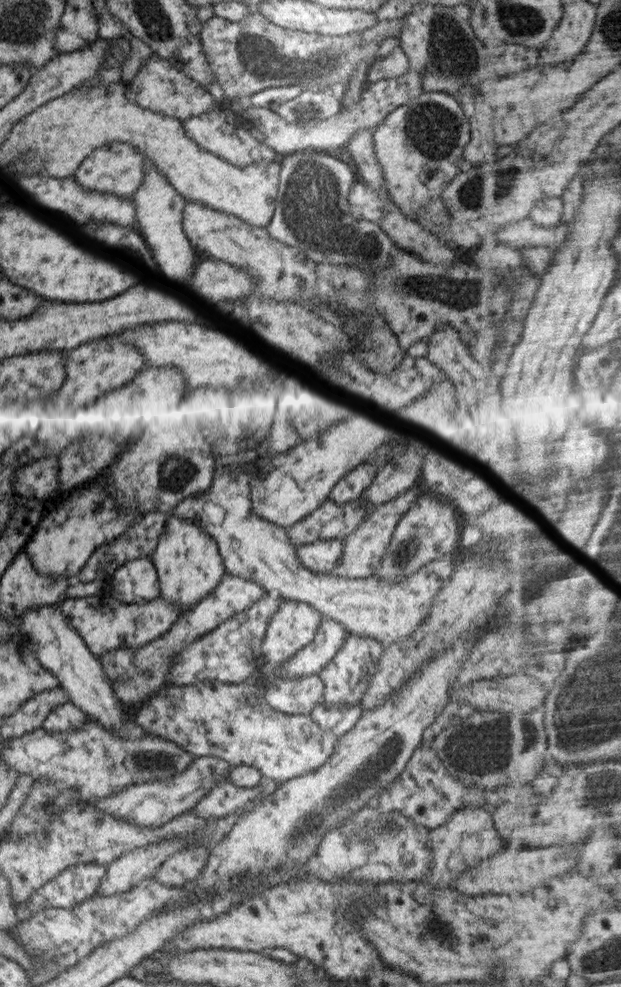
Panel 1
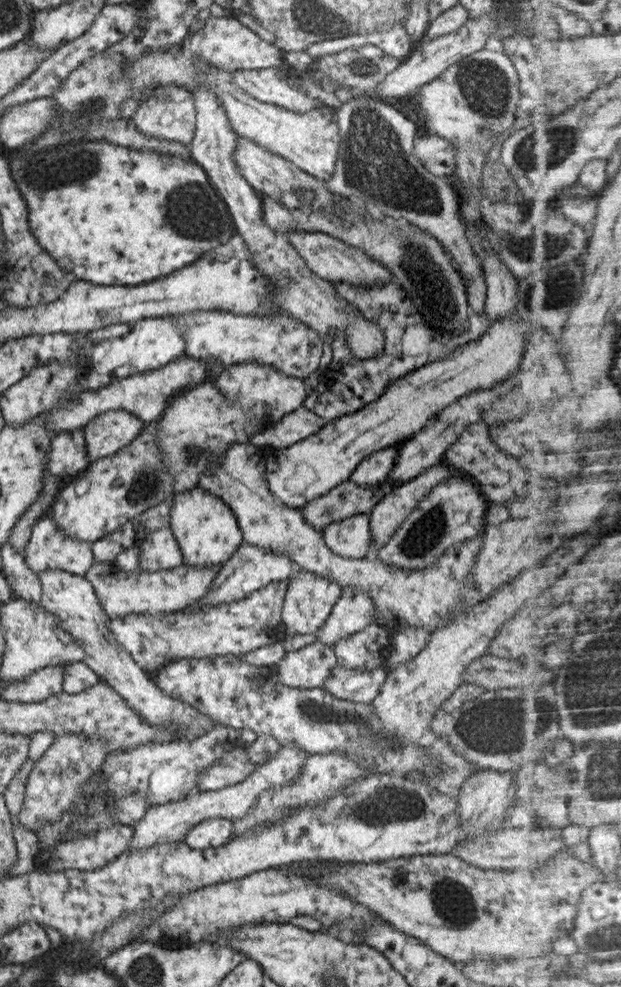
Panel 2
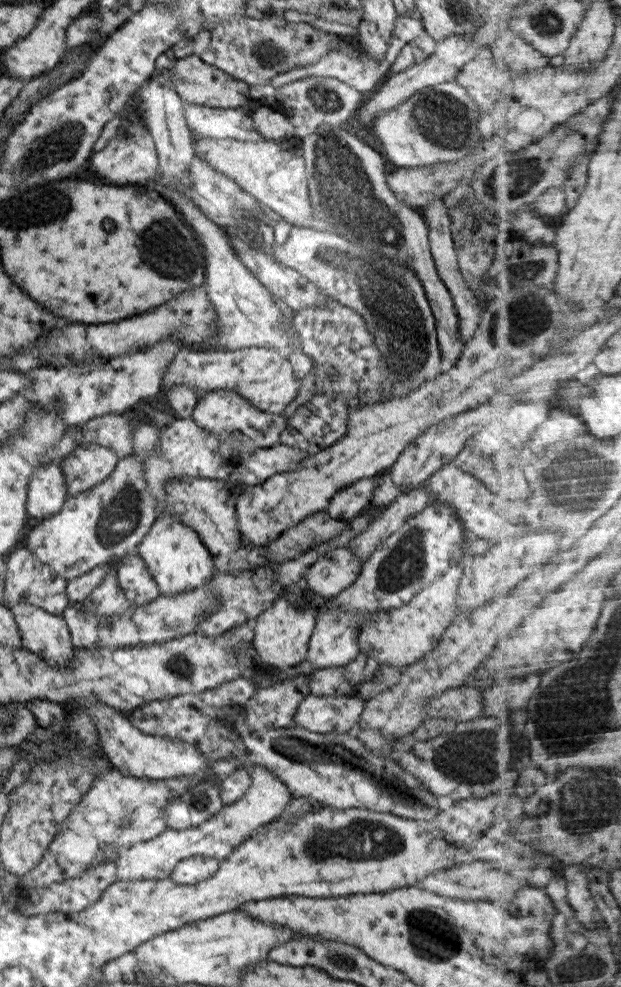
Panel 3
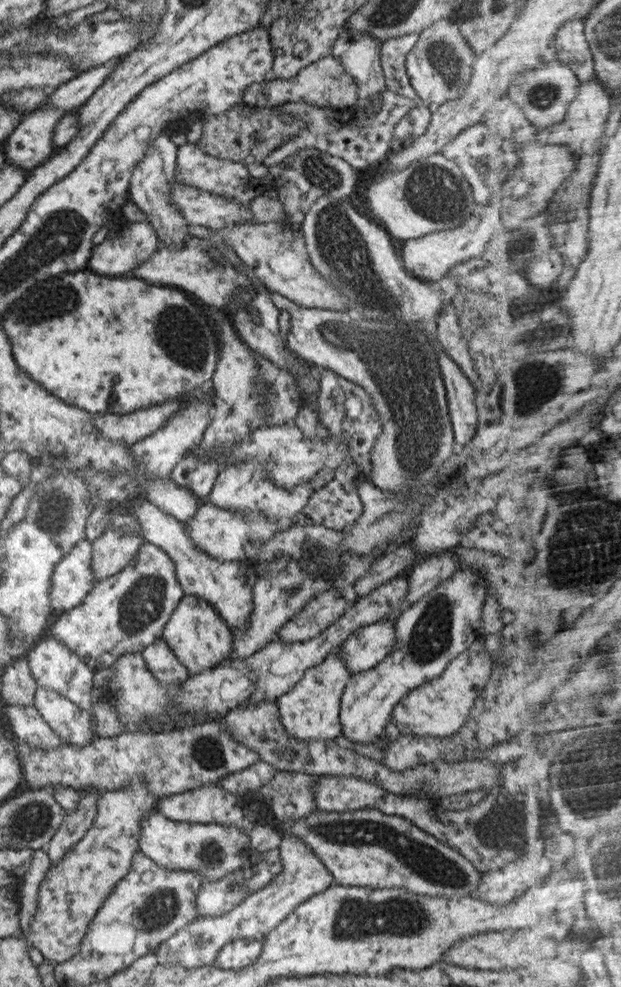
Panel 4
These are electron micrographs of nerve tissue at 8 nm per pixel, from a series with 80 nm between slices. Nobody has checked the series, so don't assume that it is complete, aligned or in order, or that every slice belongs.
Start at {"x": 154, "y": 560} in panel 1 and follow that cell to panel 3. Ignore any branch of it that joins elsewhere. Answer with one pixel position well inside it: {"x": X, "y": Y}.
{"x": 176, "y": 557}

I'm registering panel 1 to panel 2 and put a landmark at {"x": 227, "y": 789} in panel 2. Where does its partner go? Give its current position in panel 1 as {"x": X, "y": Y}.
{"x": 212, "y": 820}

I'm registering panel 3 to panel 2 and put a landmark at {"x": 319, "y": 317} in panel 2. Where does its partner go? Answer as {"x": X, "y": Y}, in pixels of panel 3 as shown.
{"x": 284, "y": 352}

